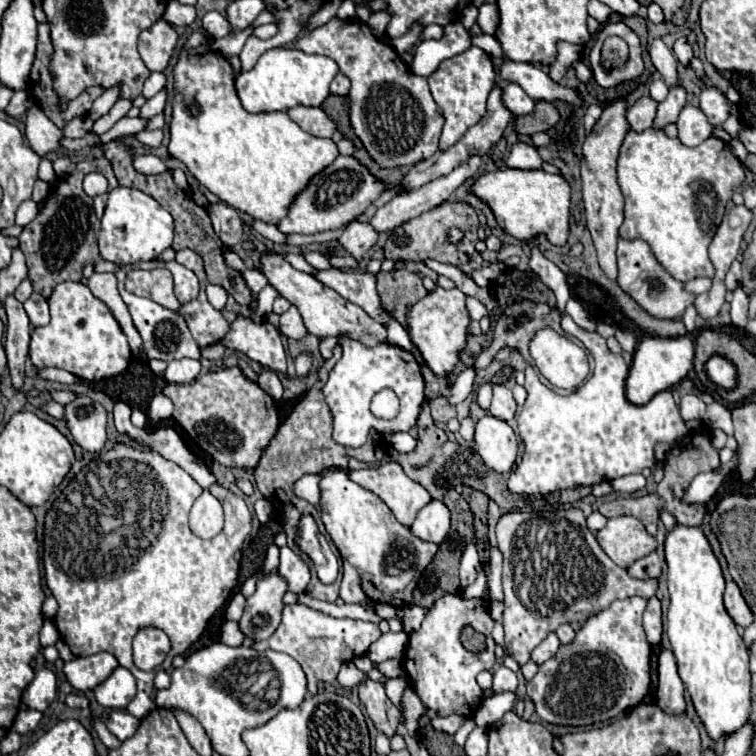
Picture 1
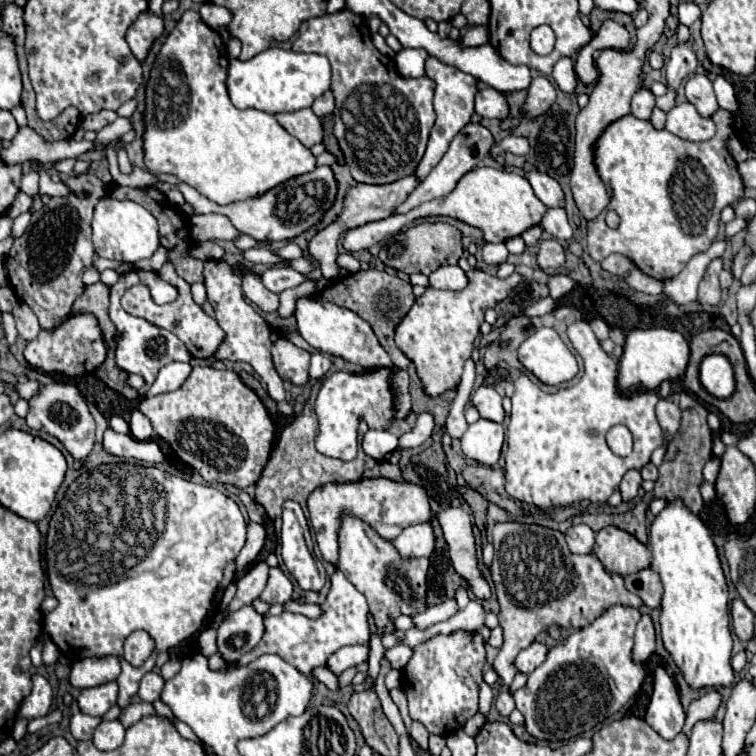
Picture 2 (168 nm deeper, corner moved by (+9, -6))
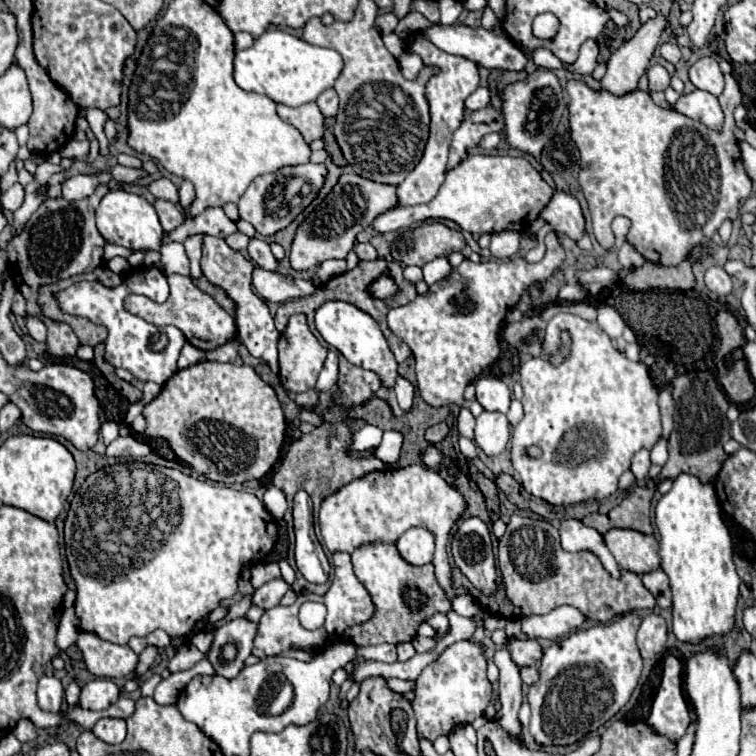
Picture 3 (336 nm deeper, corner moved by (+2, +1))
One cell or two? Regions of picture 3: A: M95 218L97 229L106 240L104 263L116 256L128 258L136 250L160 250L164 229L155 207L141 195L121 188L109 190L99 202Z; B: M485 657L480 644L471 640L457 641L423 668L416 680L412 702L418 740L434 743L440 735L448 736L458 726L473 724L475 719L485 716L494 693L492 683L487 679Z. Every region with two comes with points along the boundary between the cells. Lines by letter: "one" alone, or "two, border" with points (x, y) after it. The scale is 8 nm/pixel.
A: two, border (106, 242), (119, 244), (135, 250)
B: one

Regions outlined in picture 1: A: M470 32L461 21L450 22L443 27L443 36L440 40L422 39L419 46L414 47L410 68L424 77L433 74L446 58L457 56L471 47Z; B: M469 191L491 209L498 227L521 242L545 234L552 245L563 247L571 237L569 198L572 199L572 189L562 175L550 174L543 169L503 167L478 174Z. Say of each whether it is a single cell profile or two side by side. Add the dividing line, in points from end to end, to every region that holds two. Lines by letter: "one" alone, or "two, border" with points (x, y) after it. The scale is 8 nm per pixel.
A: one
B: one

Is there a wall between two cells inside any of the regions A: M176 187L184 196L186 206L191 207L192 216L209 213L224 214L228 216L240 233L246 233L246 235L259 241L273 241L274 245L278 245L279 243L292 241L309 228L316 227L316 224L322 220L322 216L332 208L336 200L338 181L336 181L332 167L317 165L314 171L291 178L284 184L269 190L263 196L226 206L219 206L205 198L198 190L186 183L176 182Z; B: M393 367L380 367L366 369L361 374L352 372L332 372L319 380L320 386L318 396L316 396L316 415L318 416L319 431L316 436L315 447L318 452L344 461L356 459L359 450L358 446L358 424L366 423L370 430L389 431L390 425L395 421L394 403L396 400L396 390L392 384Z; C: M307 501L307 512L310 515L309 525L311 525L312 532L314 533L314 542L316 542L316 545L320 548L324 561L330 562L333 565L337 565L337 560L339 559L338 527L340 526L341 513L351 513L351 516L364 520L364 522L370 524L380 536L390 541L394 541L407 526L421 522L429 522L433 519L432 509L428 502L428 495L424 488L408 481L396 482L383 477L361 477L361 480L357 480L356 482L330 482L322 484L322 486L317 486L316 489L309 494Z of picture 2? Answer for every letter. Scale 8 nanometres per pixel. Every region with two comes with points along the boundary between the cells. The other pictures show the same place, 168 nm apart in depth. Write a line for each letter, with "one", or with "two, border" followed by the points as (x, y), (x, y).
A: one
B: one
C: one

